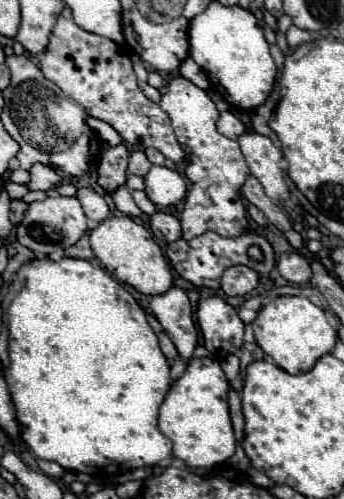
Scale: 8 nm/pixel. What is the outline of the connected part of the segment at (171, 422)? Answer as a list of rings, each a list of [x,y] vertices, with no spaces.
[[[190,358],[184,374],[174,382],[160,406],[158,426],[174,444],[174,456],[184,460],[190,469],[210,469],[228,460],[234,452],[236,438],[228,412],[228,380],[218,360]]]

